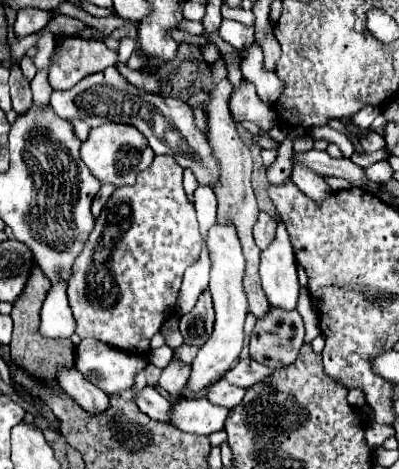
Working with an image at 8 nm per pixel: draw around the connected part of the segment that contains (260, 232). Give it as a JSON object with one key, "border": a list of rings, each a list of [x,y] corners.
{"border":[[[260,211],[258,221],[254,225],[254,241],[260,249],[266,249],[266,245],[274,239],[276,227],[278,227],[278,221],[272,215],[268,215],[266,211]]]}

